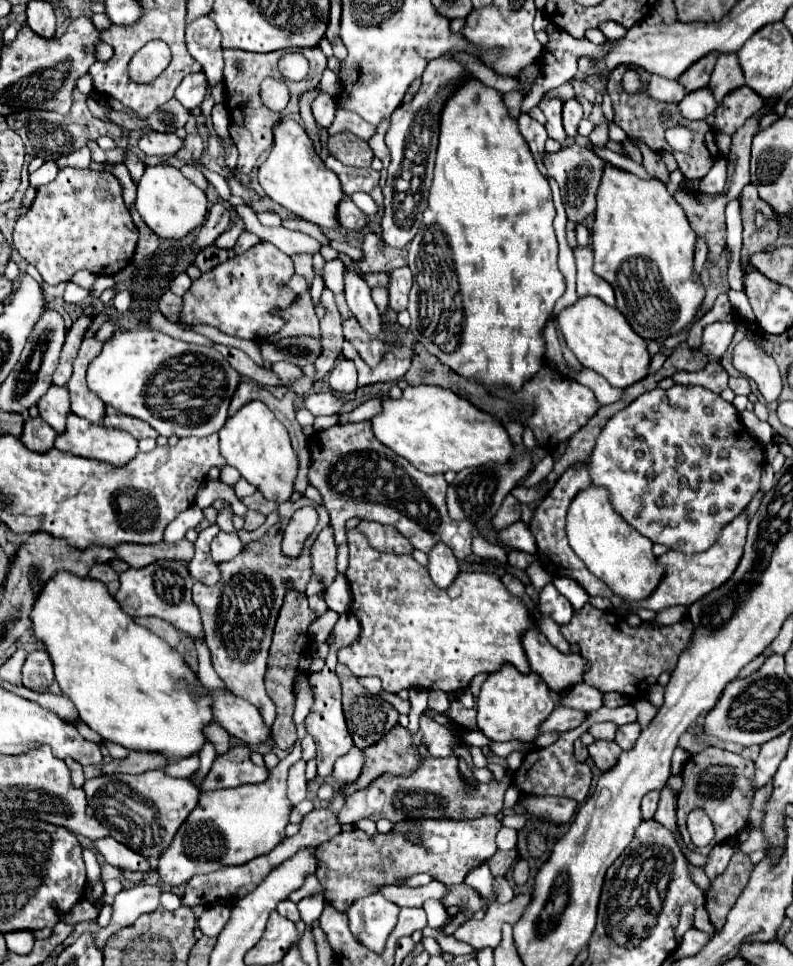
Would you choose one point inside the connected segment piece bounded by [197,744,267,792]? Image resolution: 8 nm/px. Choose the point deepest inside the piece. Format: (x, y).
(234, 767)

